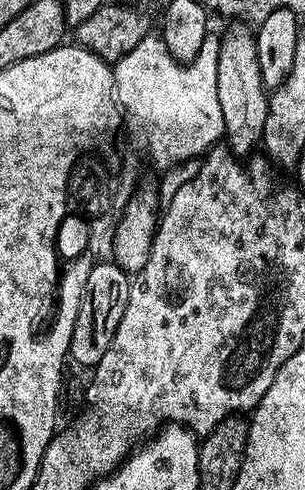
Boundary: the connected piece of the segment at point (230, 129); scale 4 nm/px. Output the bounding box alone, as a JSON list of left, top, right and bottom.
[218,22,269,158]

